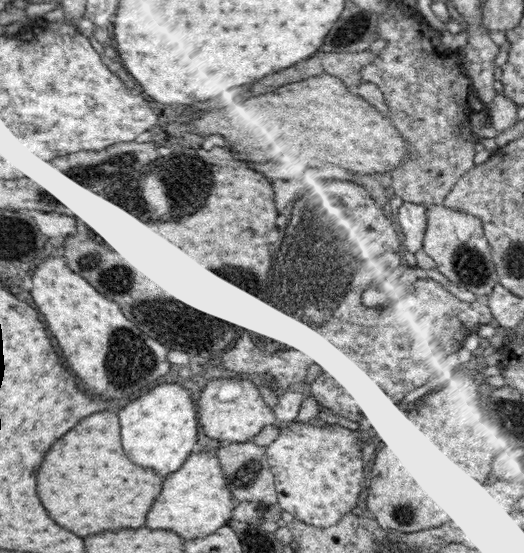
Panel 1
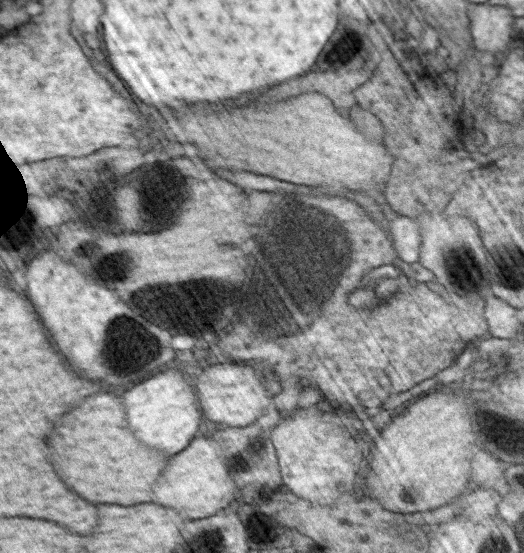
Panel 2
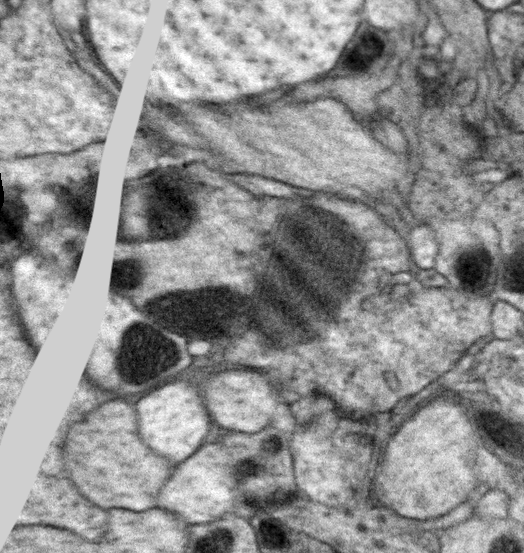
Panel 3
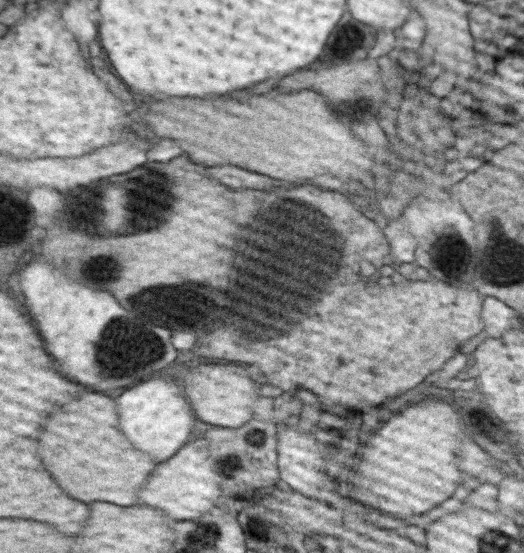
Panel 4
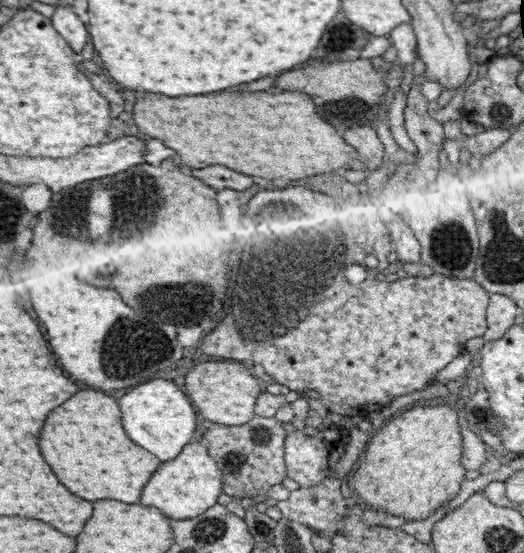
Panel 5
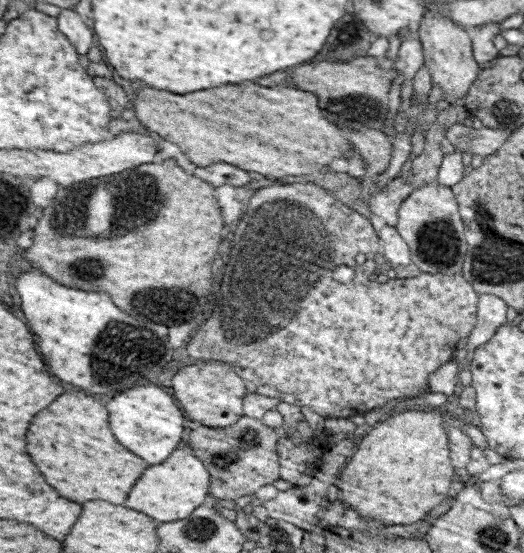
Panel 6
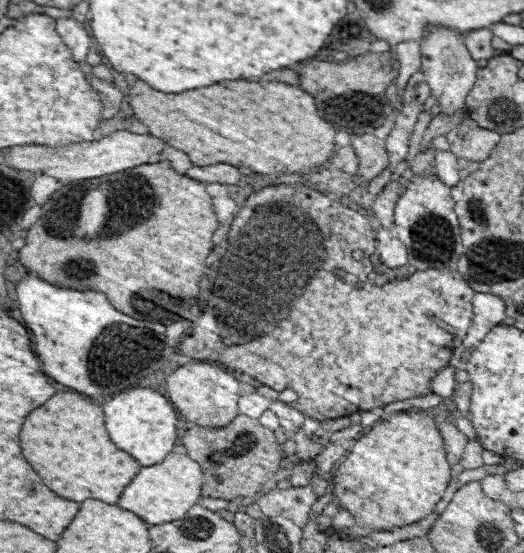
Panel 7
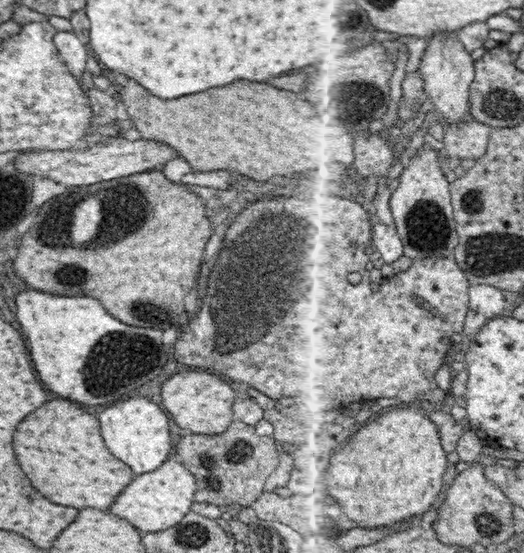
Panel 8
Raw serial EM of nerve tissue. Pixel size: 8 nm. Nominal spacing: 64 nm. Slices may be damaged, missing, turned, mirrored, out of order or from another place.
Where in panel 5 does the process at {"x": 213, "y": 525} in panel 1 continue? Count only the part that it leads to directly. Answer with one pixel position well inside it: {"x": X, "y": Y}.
{"x": 184, "y": 488}

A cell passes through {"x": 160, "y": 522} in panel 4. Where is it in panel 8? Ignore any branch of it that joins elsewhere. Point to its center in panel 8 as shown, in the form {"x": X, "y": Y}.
{"x": 96, "y": 549}

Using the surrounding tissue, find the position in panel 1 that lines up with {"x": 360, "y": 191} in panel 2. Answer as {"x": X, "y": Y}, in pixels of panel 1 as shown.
{"x": 366, "y": 173}

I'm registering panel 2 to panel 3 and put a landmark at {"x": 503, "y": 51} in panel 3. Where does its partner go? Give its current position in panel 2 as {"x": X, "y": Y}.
{"x": 484, "y": 44}

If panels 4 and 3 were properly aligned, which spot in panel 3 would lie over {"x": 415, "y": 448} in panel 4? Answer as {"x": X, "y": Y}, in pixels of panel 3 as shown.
{"x": 426, "y": 452}

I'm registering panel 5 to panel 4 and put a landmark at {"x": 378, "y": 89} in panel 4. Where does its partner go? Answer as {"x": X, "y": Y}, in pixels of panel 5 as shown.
{"x": 371, "y": 91}

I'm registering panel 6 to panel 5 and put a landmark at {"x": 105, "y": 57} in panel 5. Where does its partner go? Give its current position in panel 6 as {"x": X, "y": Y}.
{"x": 112, "y": 55}

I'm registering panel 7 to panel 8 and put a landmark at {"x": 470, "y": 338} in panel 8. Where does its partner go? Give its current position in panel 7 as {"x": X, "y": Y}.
{"x": 470, "y": 345}

